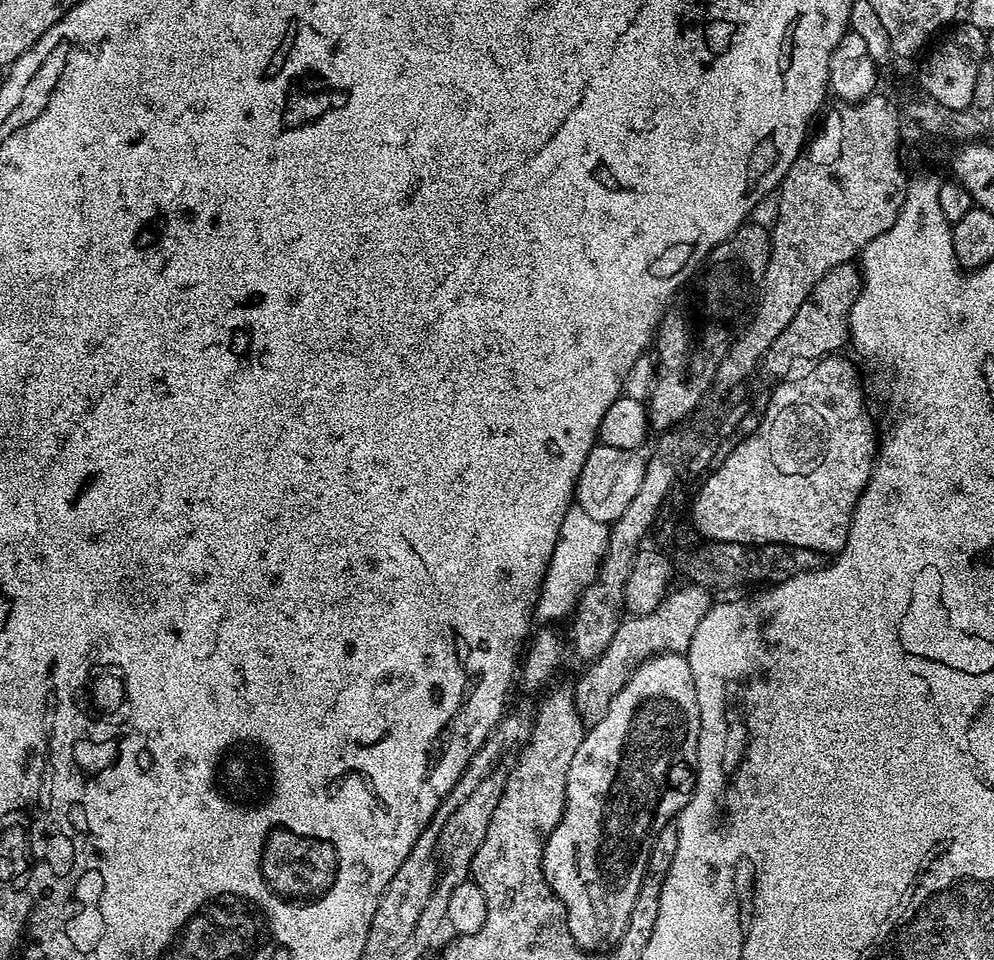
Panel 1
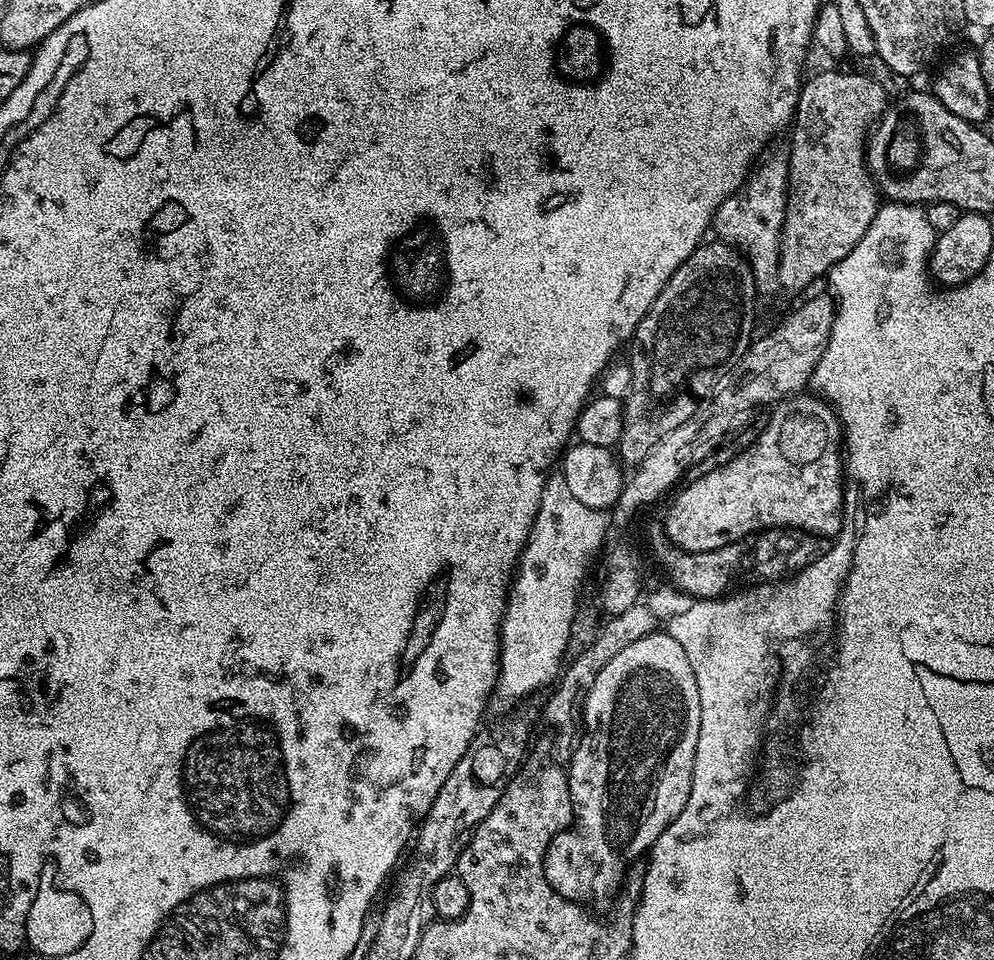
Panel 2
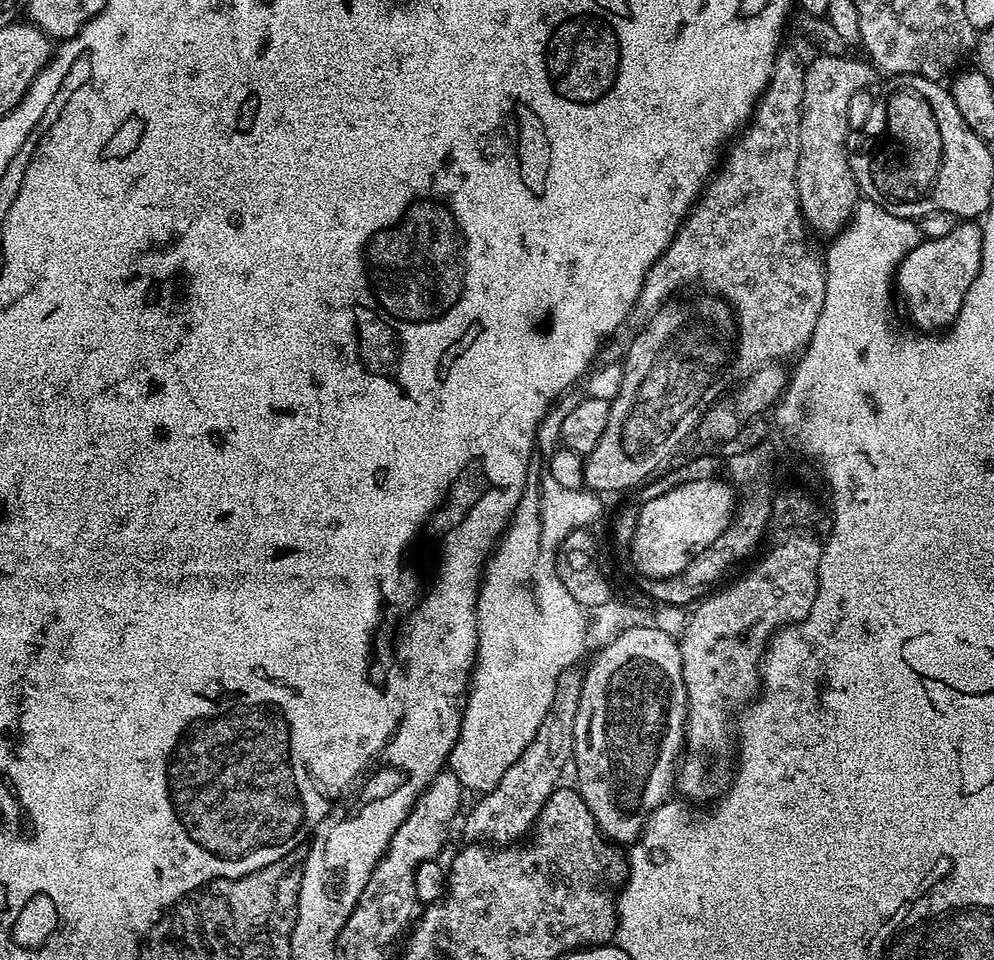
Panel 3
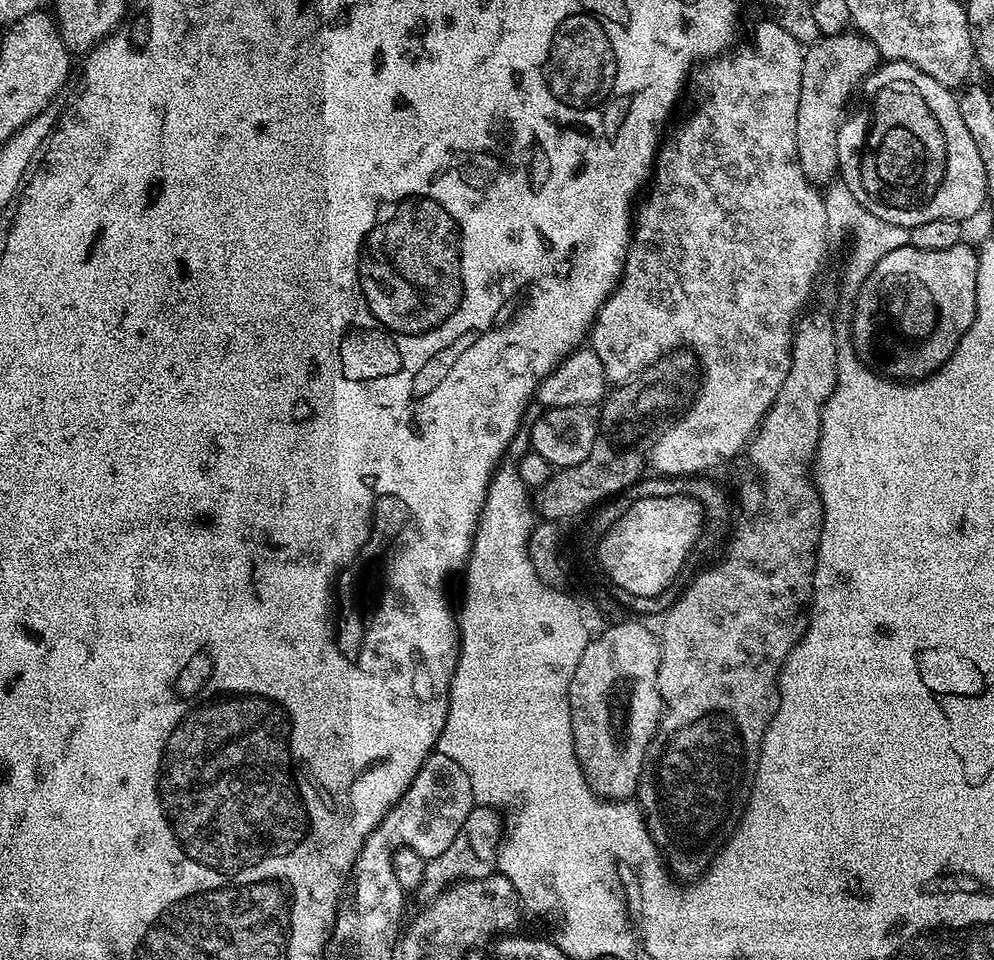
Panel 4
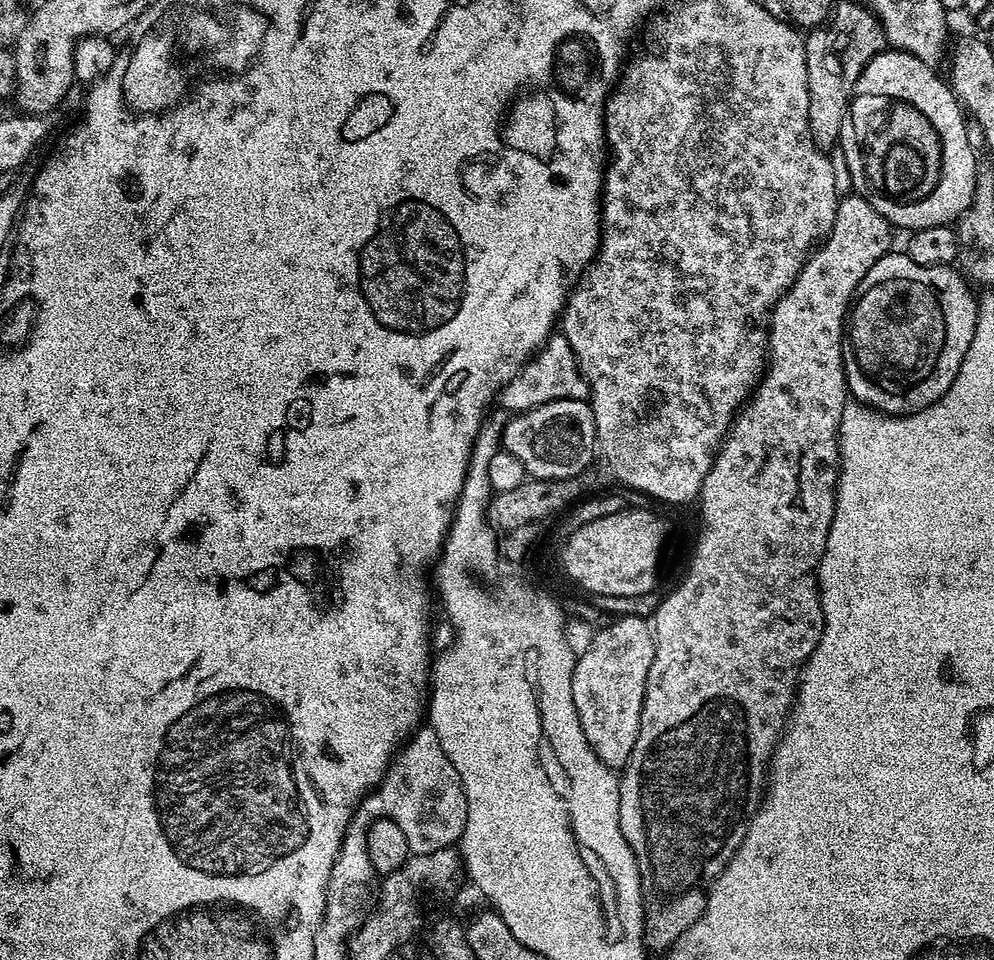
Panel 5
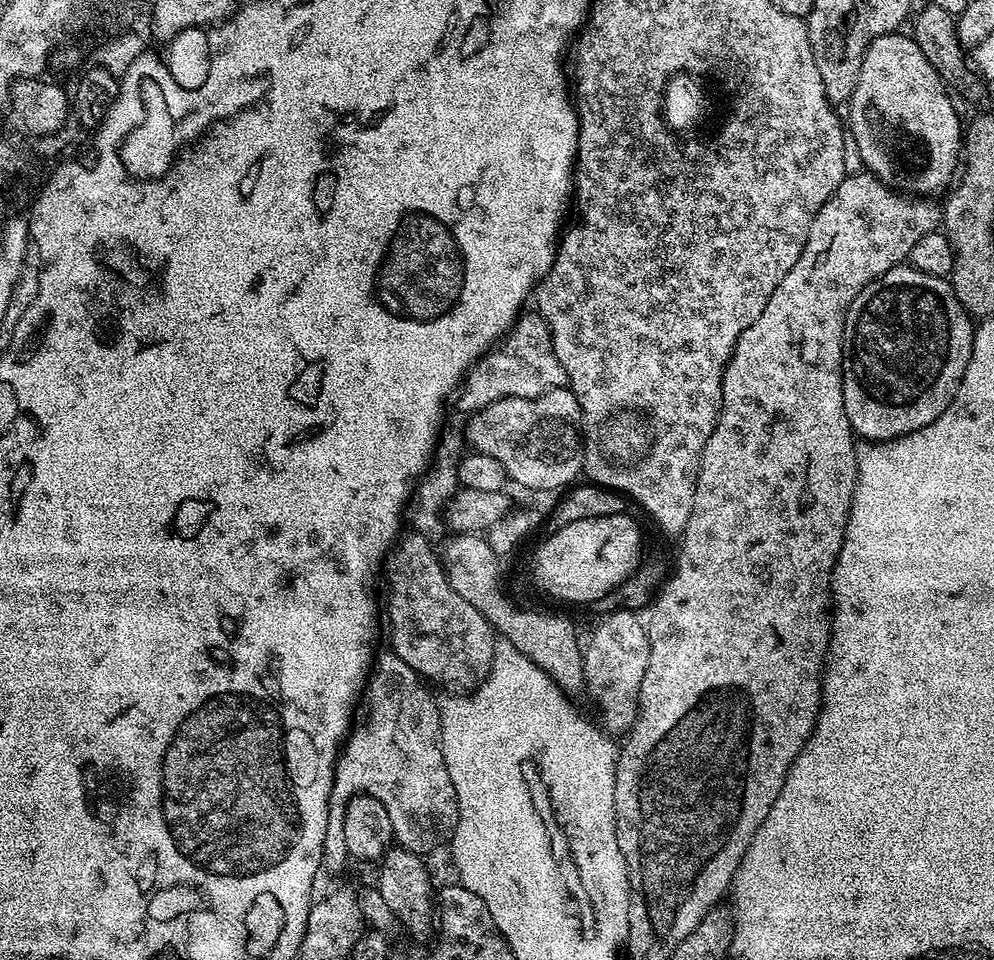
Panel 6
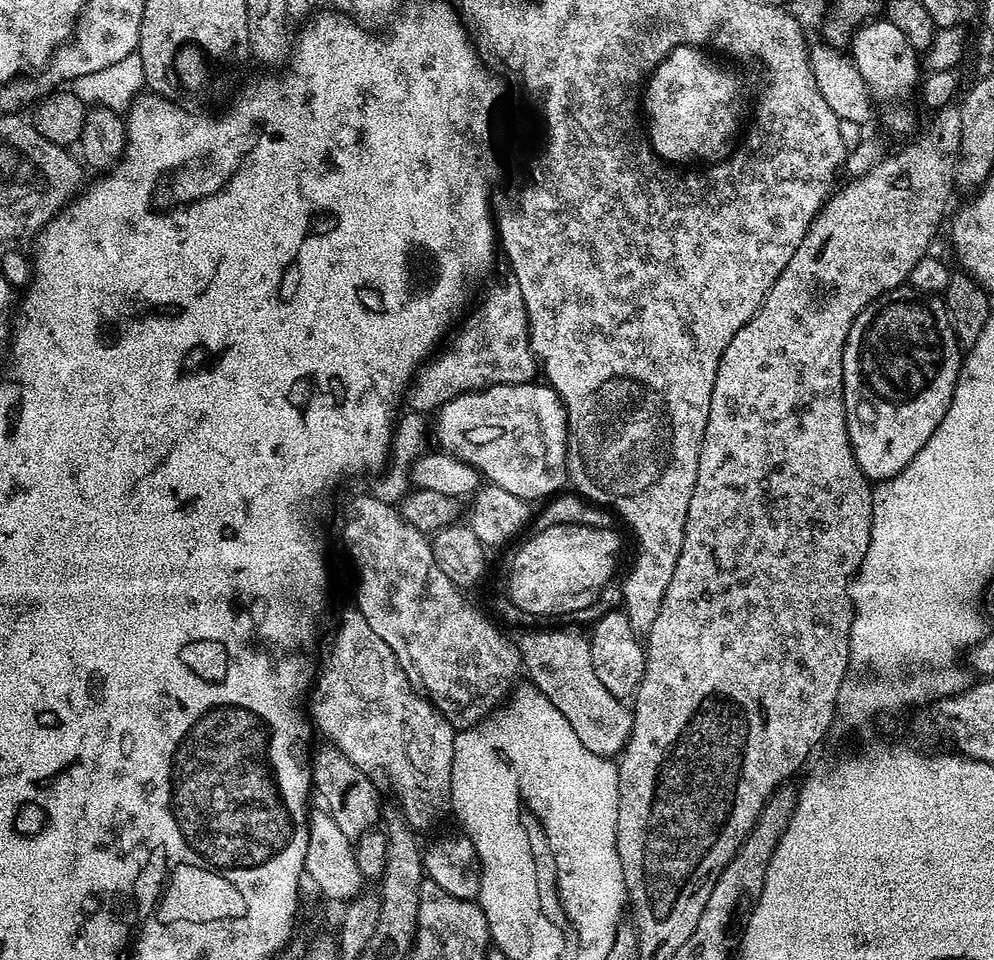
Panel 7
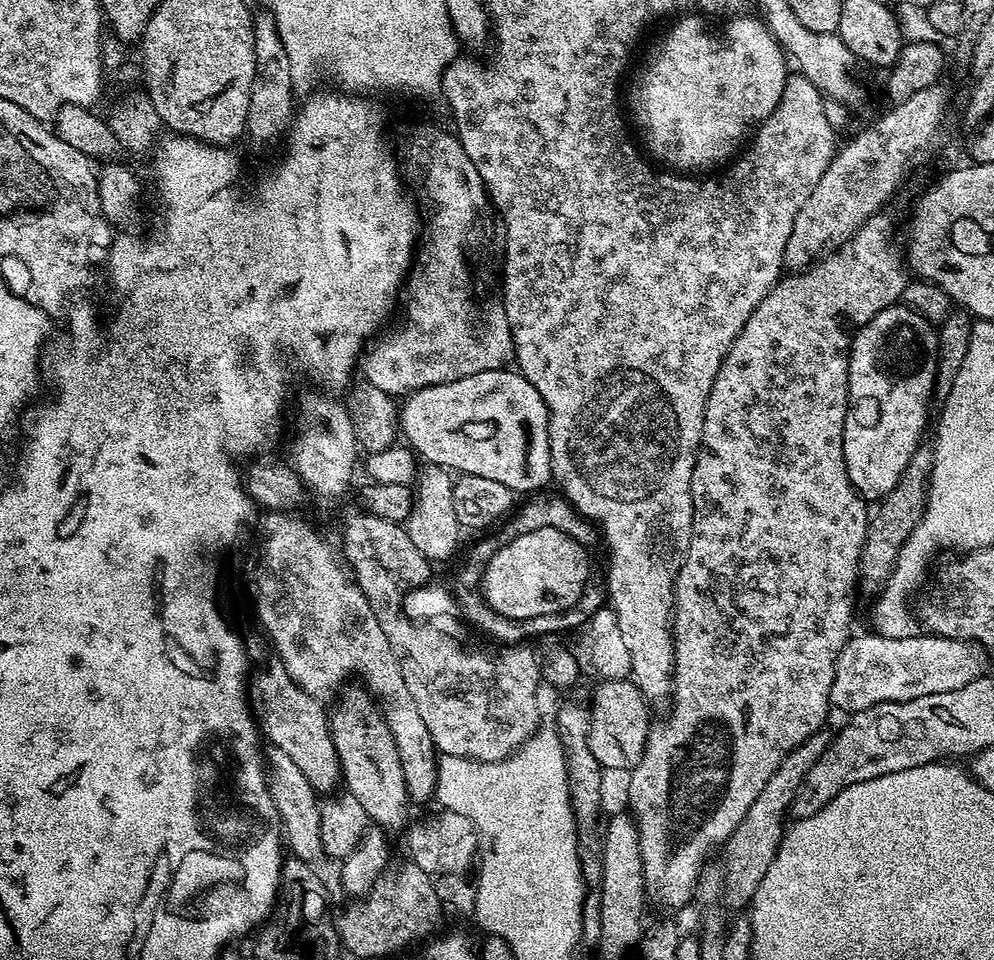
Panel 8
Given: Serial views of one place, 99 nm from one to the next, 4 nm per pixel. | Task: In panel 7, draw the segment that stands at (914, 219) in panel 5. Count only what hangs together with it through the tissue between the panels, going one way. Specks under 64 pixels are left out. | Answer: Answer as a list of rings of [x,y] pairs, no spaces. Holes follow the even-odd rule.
[[[876,18],[857,28],[850,45],[850,58],[877,99],[908,96],[911,92],[913,95],[922,80],[922,60],[917,49],[910,46],[906,34],[887,18]]]

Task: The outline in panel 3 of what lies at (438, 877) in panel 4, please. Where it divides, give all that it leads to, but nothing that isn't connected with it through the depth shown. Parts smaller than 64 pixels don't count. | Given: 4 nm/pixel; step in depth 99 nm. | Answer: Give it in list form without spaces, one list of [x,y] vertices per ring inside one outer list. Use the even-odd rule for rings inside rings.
[[[568,669],[559,675],[555,684],[550,710],[538,726],[534,738],[499,779],[498,786],[483,793],[468,812],[462,830],[470,842],[485,842],[497,847],[513,845],[520,836],[535,825],[544,804],[553,790],[559,787],[564,768],[575,755],[573,718],[576,716],[581,696],[581,669]]]

